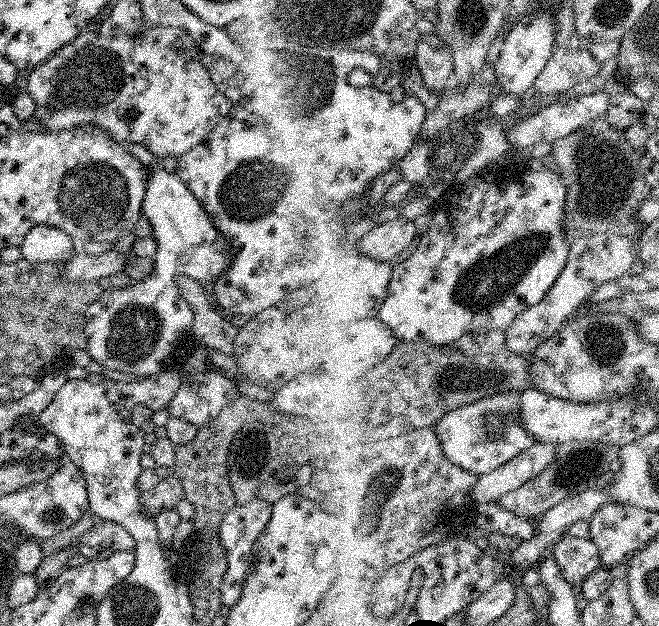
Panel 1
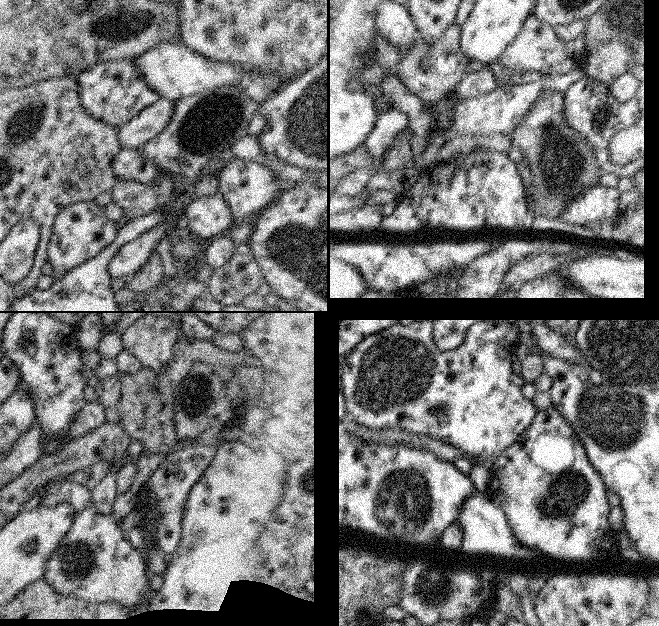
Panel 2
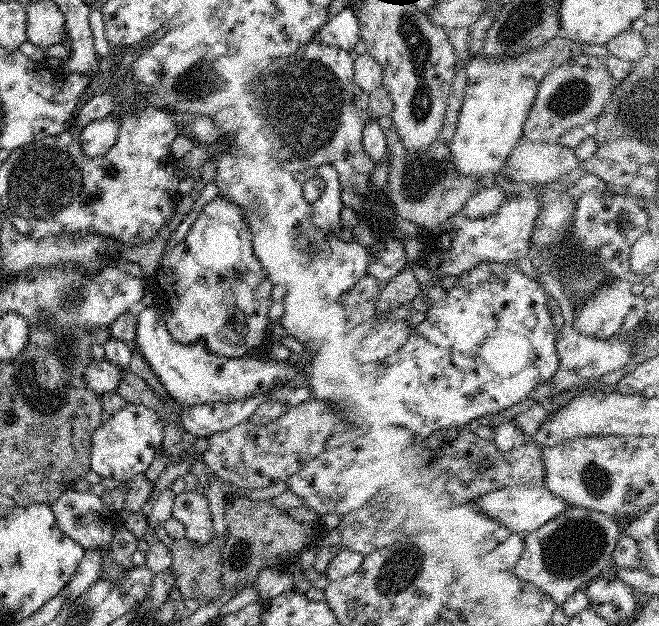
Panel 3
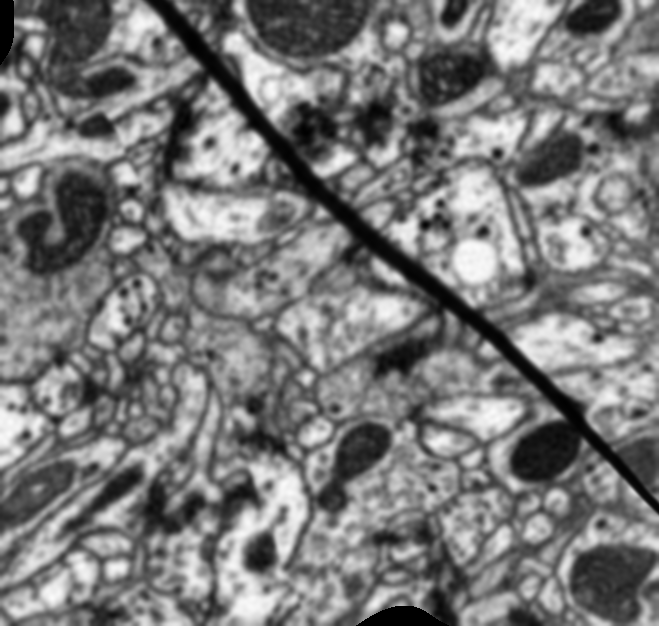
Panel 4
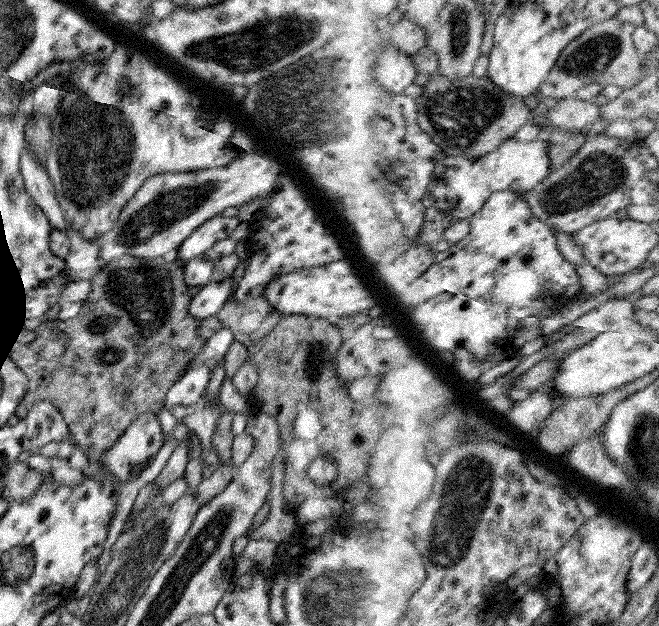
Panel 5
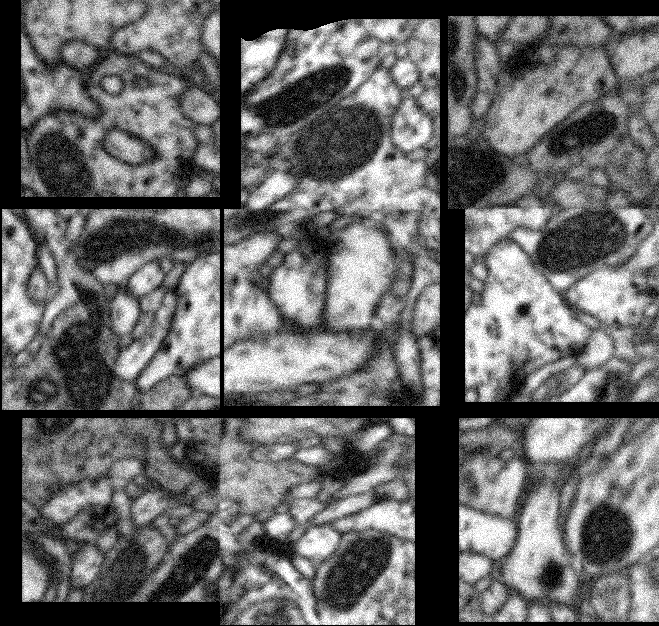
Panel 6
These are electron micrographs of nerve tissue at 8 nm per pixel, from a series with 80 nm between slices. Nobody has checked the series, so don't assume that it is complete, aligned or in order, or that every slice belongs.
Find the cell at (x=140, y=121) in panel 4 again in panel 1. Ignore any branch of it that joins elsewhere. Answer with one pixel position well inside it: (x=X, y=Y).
(x=80, y=181)

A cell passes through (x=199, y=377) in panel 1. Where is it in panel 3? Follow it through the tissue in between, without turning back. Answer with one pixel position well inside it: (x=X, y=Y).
(x=193, y=510)

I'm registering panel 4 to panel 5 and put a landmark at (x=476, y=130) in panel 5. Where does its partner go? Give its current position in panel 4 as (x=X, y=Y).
(x=461, y=91)

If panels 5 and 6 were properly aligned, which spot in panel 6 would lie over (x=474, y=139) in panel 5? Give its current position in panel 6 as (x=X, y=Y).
(x=469, y=205)

